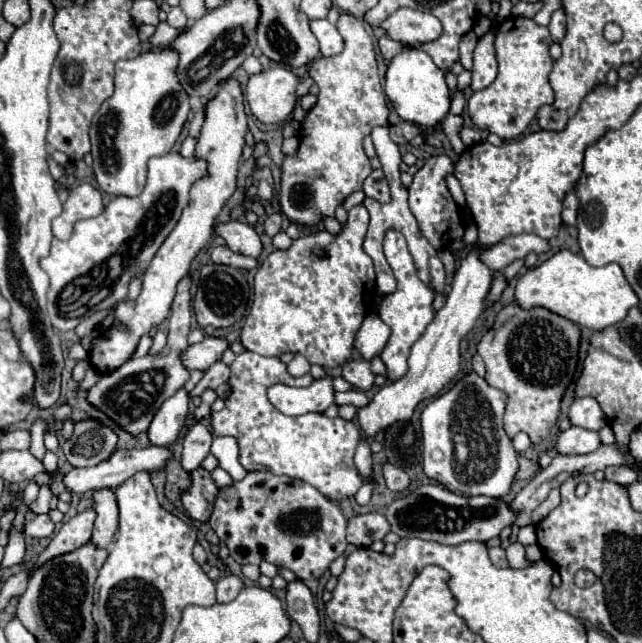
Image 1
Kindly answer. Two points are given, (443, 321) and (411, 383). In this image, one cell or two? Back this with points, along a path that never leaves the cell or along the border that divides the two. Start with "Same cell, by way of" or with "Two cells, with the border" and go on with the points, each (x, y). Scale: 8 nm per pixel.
Same cell, by way of (418, 367)

